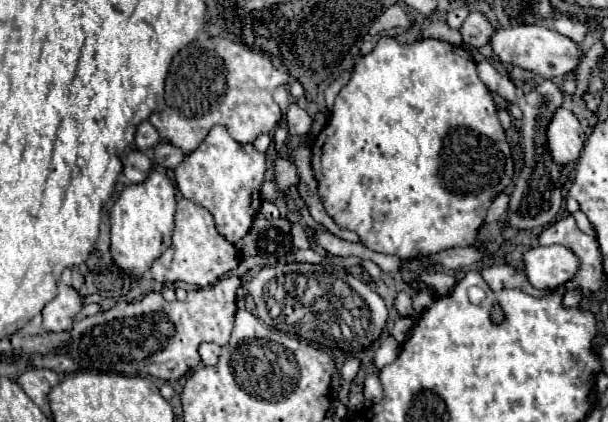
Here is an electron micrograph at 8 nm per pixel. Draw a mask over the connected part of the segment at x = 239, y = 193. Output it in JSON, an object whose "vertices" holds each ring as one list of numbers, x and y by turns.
{"vertices":[[213,127,201,147,185,157,175,169,175,183,183,197,209,209,215,217,217,229,231,243,239,241,251,227,261,209,261,185,267,171,267,159,251,143,237,143,227,127]]}

